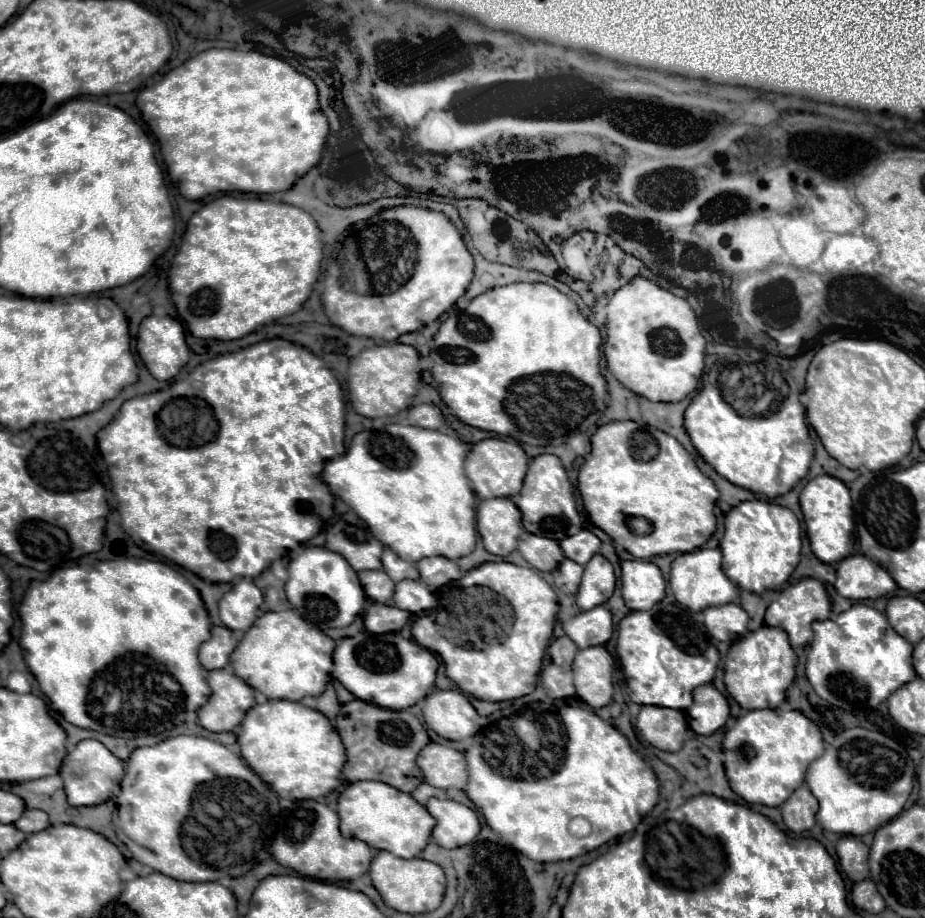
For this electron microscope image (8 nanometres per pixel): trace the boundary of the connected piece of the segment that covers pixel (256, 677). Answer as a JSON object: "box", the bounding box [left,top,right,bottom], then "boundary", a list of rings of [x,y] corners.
{"box":[231,611,335,701],"boundary":[[[295,611],[265,613],[251,625],[251,629],[239,641],[237,649],[231,655],[231,667],[237,677],[245,679],[245,683],[261,691],[267,699],[301,701],[303,697],[317,697],[325,691],[333,667],[333,659],[331,659],[333,649],[335,649],[335,641],[327,637],[323,631],[319,631],[317,627],[313,627],[311,623],[305,623],[305,619],[301,619]]]}

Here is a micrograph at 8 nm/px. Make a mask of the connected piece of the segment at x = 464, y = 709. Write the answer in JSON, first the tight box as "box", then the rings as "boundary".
{"box":[423,689,479,741],"boundary":[[[433,689],[423,703],[425,723],[451,741],[461,741],[479,731],[477,711],[461,691]]]}

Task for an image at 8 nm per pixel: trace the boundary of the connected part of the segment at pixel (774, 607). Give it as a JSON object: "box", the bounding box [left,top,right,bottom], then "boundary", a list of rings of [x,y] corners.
{"box":[765,579,831,647],"boundary":[[[801,579],[795,585],[783,589],[779,593],[779,597],[769,605],[767,613],[765,613],[765,625],[769,627],[781,627],[783,631],[787,631],[789,641],[793,647],[803,647],[811,641],[813,631],[811,631],[811,623],[813,621],[825,621],[831,615],[831,601],[827,597],[825,585],[819,579]]]}

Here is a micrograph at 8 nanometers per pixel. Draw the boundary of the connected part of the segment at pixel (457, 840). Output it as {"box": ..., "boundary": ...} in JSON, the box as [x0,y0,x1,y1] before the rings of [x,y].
{"box":[427,799,481,849],"boundary":[[[429,799],[427,811],[437,819],[433,841],[445,849],[469,845],[481,831],[477,813],[453,799]]]}

